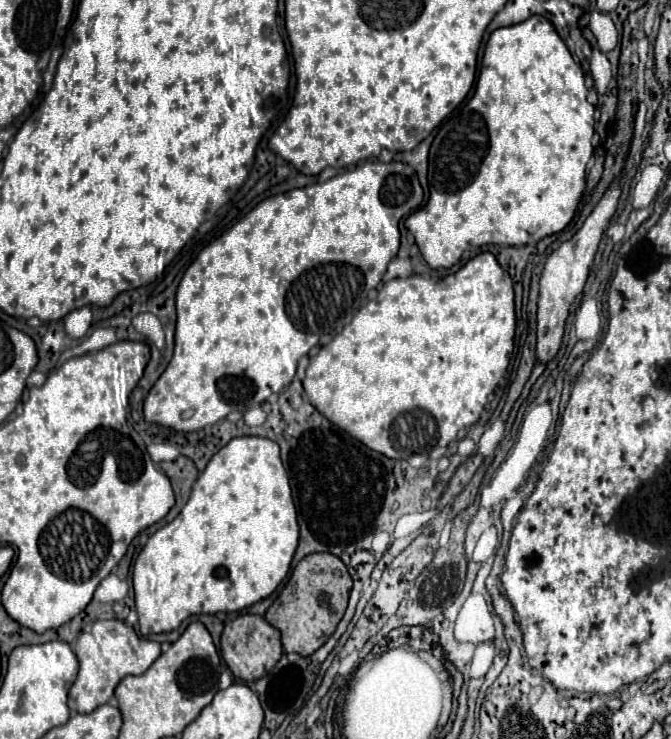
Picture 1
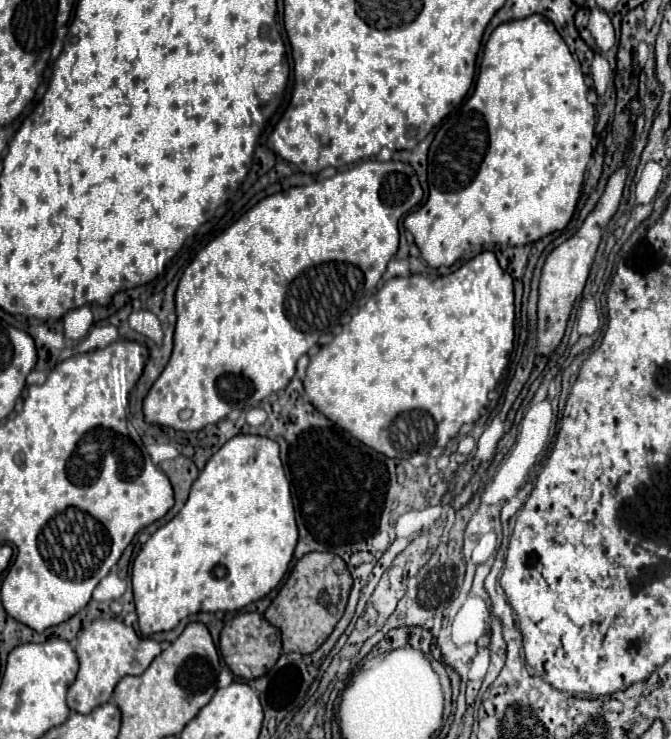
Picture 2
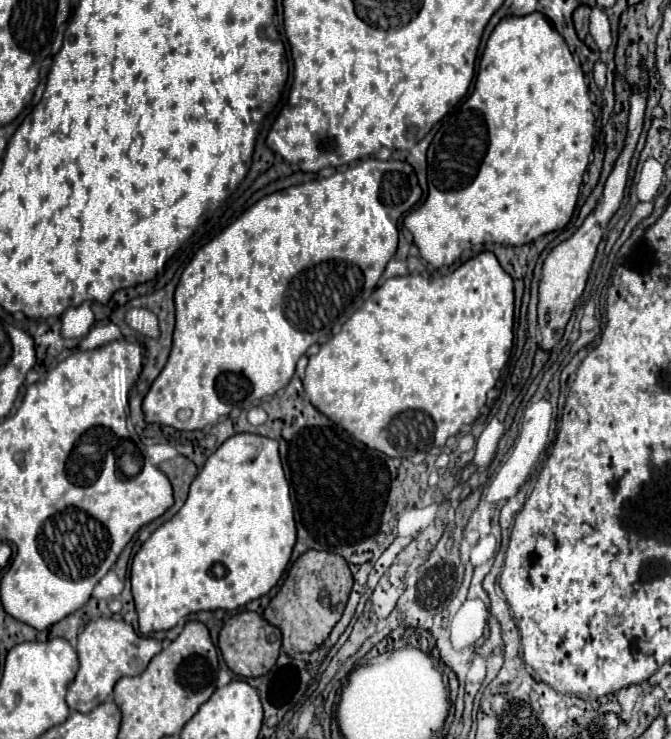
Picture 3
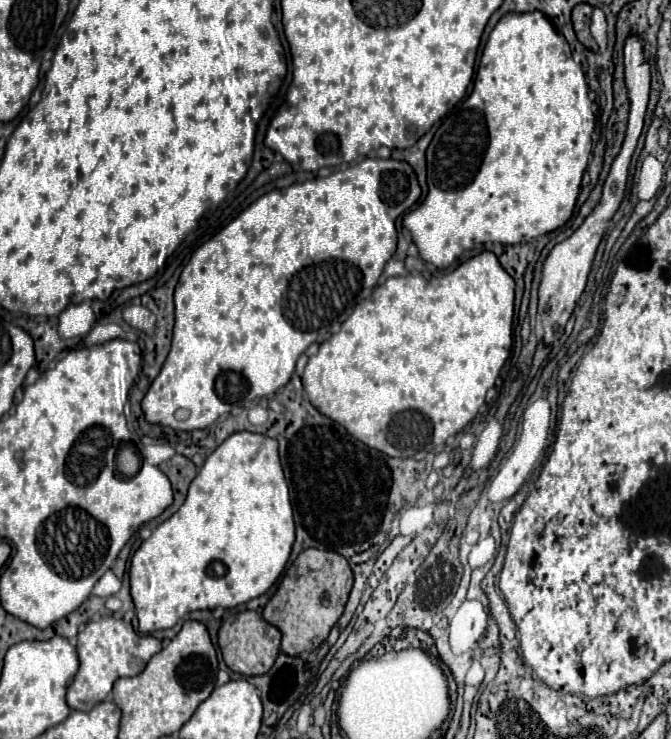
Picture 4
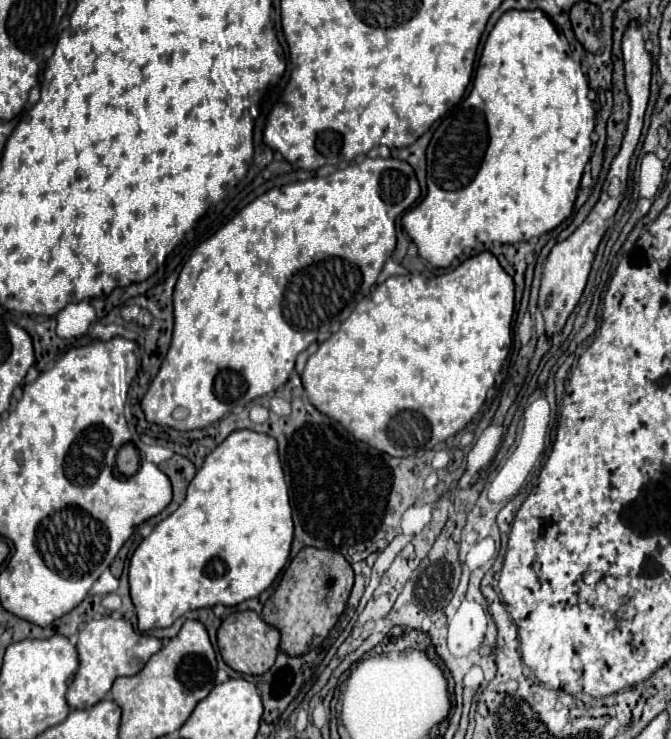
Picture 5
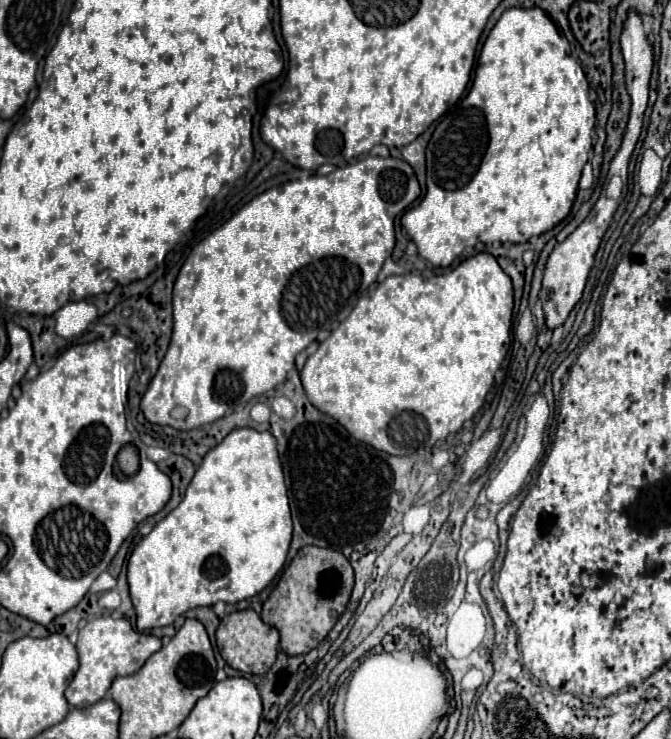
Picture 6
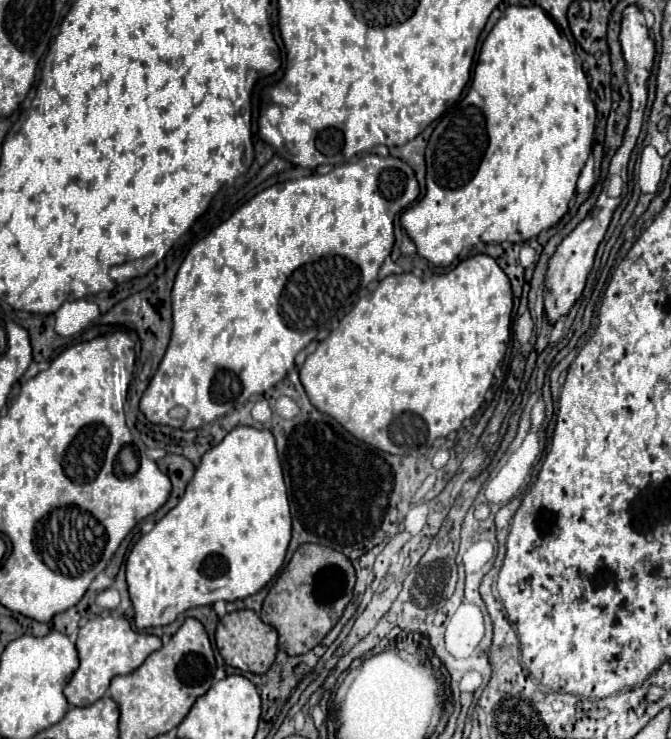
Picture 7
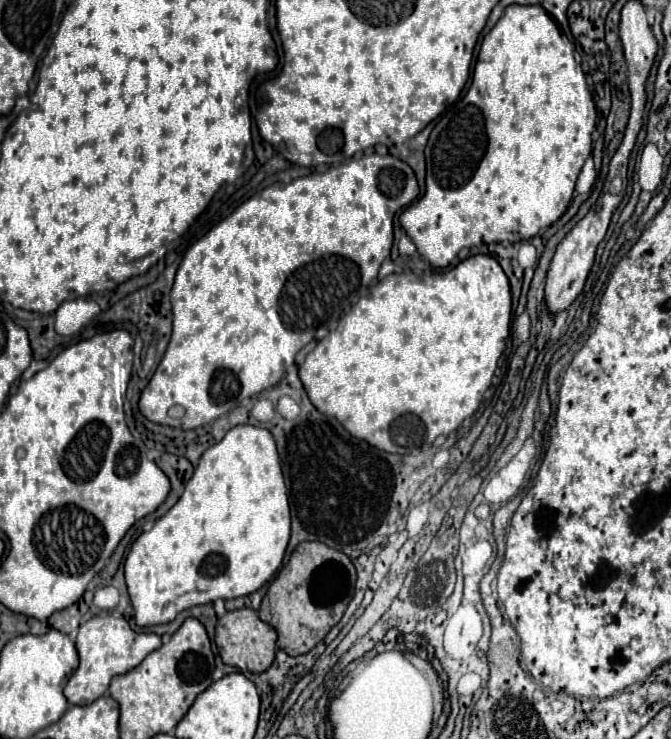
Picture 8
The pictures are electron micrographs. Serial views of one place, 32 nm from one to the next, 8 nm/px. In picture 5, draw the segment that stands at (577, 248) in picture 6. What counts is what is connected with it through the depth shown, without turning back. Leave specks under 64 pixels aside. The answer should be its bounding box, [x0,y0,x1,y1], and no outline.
[538,188,620,338]

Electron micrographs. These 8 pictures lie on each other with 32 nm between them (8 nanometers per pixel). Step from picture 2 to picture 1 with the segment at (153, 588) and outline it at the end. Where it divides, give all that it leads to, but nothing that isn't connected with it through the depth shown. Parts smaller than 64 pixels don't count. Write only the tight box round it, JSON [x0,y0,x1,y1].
[132,436,300,638]

